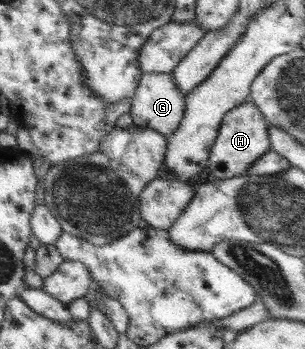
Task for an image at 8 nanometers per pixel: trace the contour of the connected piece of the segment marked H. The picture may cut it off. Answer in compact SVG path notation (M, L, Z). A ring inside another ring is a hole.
M251 99L228 112L220 126L220 134L217 137L216 144L213 145L213 154L211 154L211 160L209 160L209 170L213 172L213 176L217 180L225 180L248 174L253 164L272 150L269 129L268 119L261 112L260 107Z

